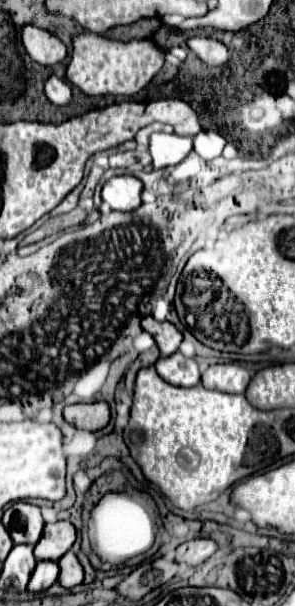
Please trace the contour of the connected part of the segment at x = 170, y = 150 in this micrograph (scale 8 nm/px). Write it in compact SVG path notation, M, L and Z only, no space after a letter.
M152 134L150 136L150 154L154 158L154 168L164 168L170 164L178 164L192 150L192 136L180 134Z

